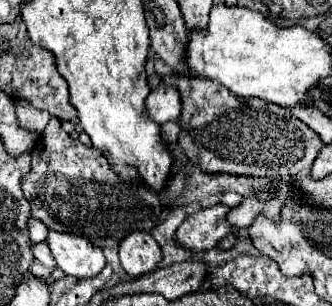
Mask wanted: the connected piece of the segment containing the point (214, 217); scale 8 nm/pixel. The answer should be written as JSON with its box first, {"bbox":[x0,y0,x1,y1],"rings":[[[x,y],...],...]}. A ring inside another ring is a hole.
{"bbox":[175,204,237,254],"rings":[[[215,204],[207,210],[201,210],[185,218],[185,222],[175,232],[177,246],[201,254],[215,248],[227,234],[237,234],[237,230],[231,228],[225,220],[227,212],[229,206]]]}

